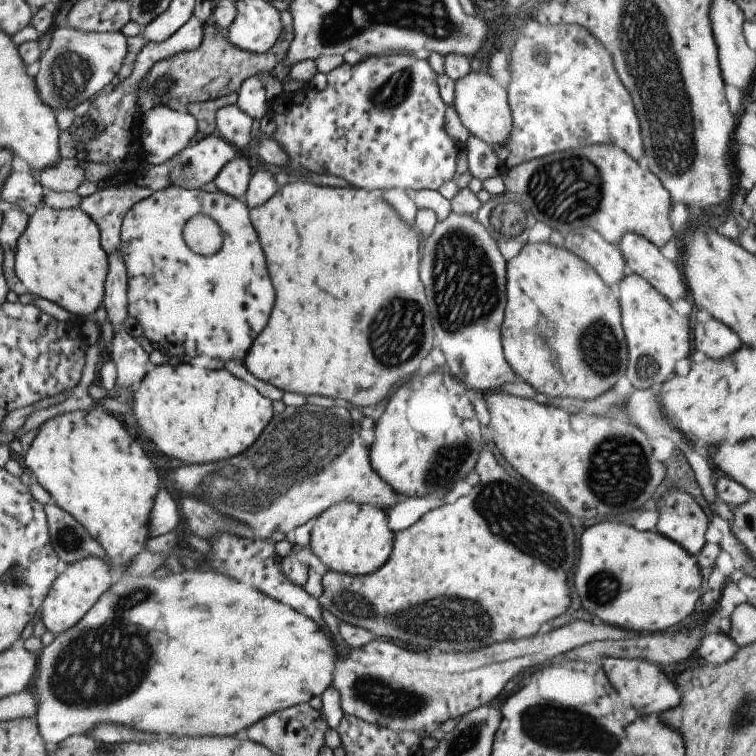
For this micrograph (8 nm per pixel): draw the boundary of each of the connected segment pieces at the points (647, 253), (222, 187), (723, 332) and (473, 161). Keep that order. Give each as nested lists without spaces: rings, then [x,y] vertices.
[[[628,232],[616,242],[627,264],[627,273],[641,275],[667,300],[689,300],[678,262],[663,257],[659,249],[638,234]]]
[[[243,155],[227,164],[214,180],[214,183],[222,193],[243,199],[246,196],[253,175],[247,155]]]
[[[717,319],[697,321],[693,326],[693,348],[696,348],[697,356],[720,359],[735,352],[740,345],[737,334]]]
[[[470,132],[465,142],[467,170],[472,177],[487,180],[500,174],[500,164],[494,148]]]

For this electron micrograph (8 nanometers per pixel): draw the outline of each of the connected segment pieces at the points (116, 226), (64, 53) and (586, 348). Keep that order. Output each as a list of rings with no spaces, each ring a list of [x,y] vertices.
[[[147,187],[116,188],[97,191],[81,200],[79,206],[100,226],[101,240],[108,254],[121,248],[122,230],[128,212],[139,202],[154,193]]]
[[[57,27],[52,32],[48,49],[38,64],[35,76],[37,90],[43,102],[59,113],[65,108],[77,108],[103,90],[121,70],[129,44],[123,32],[96,33]]]
[[[548,242],[526,243],[519,253],[508,261],[508,303],[501,336],[504,339],[504,356],[517,375],[528,383],[537,393],[543,394],[551,400],[558,399],[581,399],[587,400],[603,394],[607,388],[611,388],[625,372],[625,341],[623,340],[623,327],[619,322],[619,307],[615,296],[611,296],[611,290],[605,286],[602,278],[581,258],[578,254],[567,248],[559,248]]]

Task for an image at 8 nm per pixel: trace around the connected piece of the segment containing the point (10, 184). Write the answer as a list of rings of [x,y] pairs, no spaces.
[[[12,172],[5,181],[1,197],[20,209],[40,208],[45,200],[47,188],[33,172]]]

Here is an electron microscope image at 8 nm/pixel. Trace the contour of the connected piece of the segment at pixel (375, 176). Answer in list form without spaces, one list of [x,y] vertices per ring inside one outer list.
[[[392,52],[391,54],[373,55],[363,58],[354,65],[343,63],[327,75],[327,86],[323,90],[317,90],[310,86],[301,88],[294,93],[281,92],[275,97],[269,106],[269,119],[276,125],[274,140],[281,146],[285,154],[295,165],[305,166],[319,174],[333,174],[337,178],[344,178],[349,185],[367,188],[369,191],[381,192],[389,188],[401,188],[411,194],[412,191],[421,188],[439,190],[445,182],[453,180],[457,174],[457,156],[459,146],[455,139],[452,139],[447,131],[446,108],[437,84],[436,70],[427,59],[415,58],[411,52]]]

